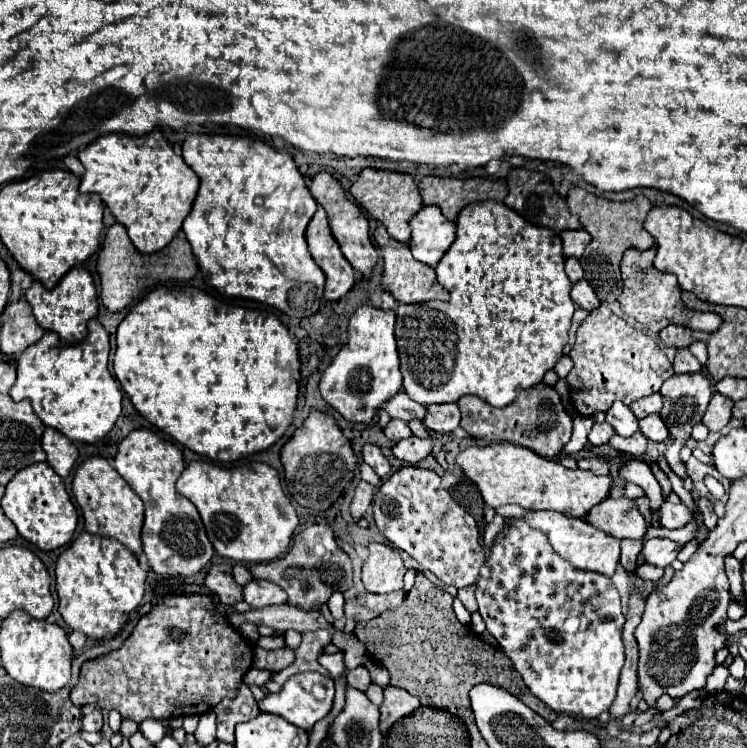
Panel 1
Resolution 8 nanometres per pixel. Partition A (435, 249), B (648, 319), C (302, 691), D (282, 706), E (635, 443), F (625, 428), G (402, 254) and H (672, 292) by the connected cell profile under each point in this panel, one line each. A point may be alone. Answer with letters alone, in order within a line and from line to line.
A
B H
C D
E
F
G

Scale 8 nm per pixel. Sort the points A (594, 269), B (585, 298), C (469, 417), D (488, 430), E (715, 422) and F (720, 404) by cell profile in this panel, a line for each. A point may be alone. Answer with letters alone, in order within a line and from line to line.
A
B
C D
E F

